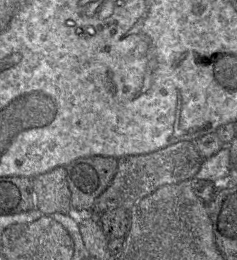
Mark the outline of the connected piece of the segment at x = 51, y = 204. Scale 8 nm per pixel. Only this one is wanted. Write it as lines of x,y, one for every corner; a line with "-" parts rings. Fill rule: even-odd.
57,167
32,179
36,197
36,208
43,215
73,213
66,167

